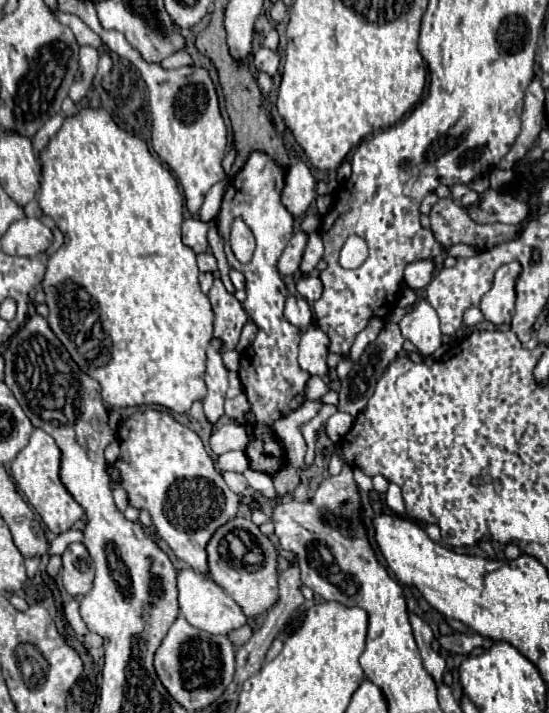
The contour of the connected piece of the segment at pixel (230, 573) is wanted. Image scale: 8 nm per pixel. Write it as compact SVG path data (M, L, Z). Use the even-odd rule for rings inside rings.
M234 517L226 521L210 537L206 545L208 553L208 577L218 583L250 619L260 613L266 613L278 599L278 573L276 557L278 551L274 543L250 521L244 517Z

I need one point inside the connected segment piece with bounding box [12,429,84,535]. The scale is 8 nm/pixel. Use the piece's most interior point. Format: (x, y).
(36, 468)

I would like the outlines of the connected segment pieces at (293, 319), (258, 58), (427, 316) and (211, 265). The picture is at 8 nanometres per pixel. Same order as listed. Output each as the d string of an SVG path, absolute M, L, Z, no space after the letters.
M290 295L290 297L286 299L284 315L286 315L286 319L288 319L292 325L296 325L296 327L300 327L300 329L304 329L304 327L308 327L308 325L312 323L312 309L310 309L310 305L306 303L306 299L300 297L300 295Z
M260 47L256 53L254 53L254 65L258 71L266 71L266 73L276 73L278 71L278 63L280 63L280 53L274 51L274 49L266 49L266 47Z
M418 301L414 309L402 317L400 331L404 339L412 341L420 353L434 353L442 345L438 315L428 301Z
M206 253L206 255L198 255L198 269L202 273L214 273L216 271L216 259L212 253Z

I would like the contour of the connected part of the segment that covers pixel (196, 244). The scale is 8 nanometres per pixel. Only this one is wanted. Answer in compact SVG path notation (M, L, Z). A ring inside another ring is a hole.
M198 217L186 219L184 225L182 225L182 243L184 243L186 247L190 247L196 255L198 255L198 253L206 253L206 251L208 251L206 233L208 233L210 227L214 227L214 221L202 223Z

